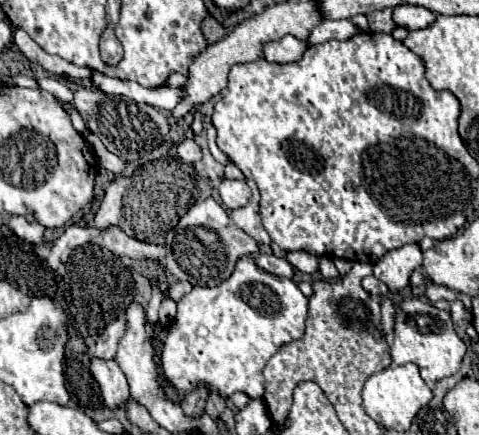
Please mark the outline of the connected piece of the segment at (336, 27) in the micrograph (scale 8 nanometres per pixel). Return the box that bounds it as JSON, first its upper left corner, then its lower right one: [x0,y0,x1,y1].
[306,20,358,44]

